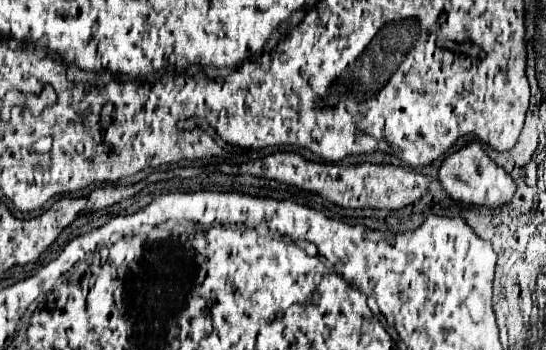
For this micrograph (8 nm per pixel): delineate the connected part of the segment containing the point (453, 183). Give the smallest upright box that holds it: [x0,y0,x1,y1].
[437,141,517,207]

